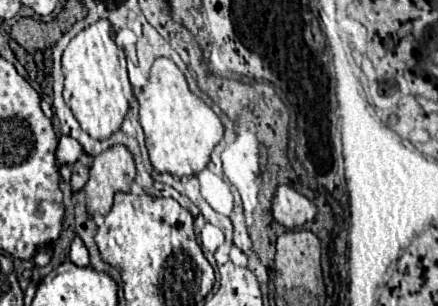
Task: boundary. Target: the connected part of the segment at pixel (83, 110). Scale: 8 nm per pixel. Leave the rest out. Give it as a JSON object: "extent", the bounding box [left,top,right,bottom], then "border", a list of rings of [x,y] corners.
{"extent":[62,18,134,140],"border":[[[106,18],[90,24],[70,40],[62,56],[62,72],[66,78],[64,100],[72,108],[80,126],[98,140],[104,140],[116,132],[128,112],[134,94],[126,72],[124,52],[116,44],[112,24]]]}

